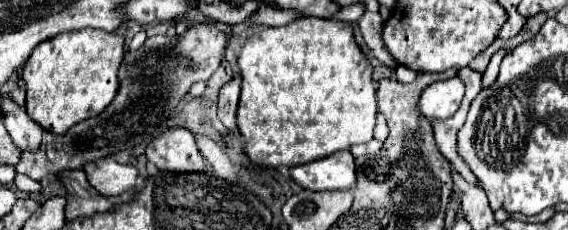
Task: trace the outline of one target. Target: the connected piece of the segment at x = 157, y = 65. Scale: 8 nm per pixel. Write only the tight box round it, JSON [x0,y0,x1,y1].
[18,24,228,180]

